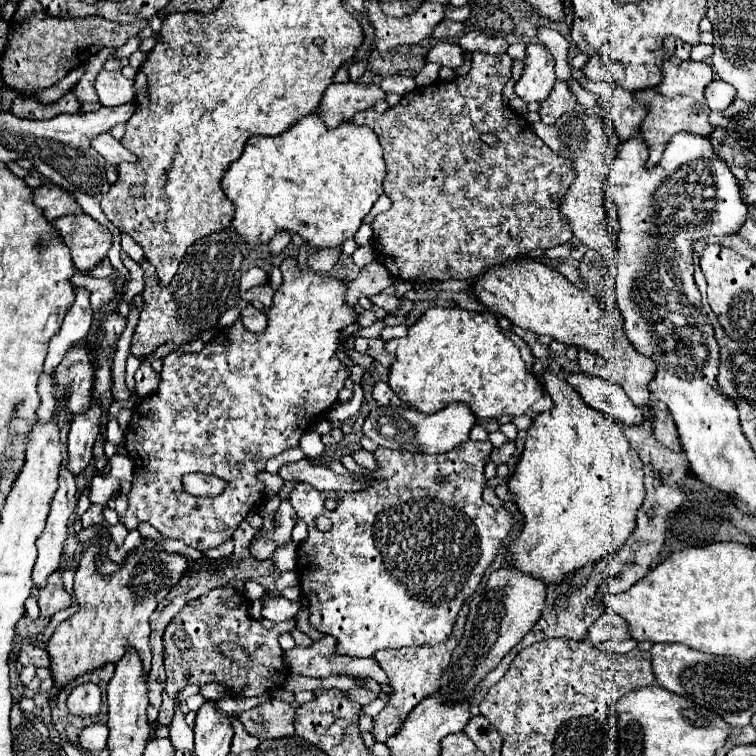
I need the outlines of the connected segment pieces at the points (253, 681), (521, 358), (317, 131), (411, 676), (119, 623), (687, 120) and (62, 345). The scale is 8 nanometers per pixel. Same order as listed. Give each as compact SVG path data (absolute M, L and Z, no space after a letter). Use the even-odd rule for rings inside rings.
M230 584L222 588L214 588L208 594L190 600L180 614L172 618L164 632L164 666L166 666L166 688L162 694L162 706L158 714L158 724L166 726L174 716L174 700L176 694L188 686L202 686L204 682L224 682L238 696L258 696L278 688L286 680L284 666L284 650L278 644L278 638L284 632L292 632L296 628L296 620L290 618L286 622L274 624L272 630L264 628L250 616L248 598L234 590ZM220 642L236 642L250 652L250 662L247 668L238 666L236 662L224 658L218 652Z
M428 308L410 328L404 338L386 342L386 350L396 354L396 362L390 366L390 388L402 402L414 406L424 414L434 414L452 402L464 402L476 414L476 418L500 418L502 414L540 414L554 408L552 398L546 396L544 386L532 372L532 360L528 344L512 332L504 332L492 312L470 312L462 308Z
M310 112L294 122L284 134L252 136L246 142L240 160L232 162L224 174L222 188L236 206L232 228L250 244L268 242L278 230L288 230L292 234L300 234L318 248L330 248L342 246L344 240L356 234L364 216L382 194L384 178L386 168L382 148L372 128L358 126L350 120L342 120L336 128L326 128L322 116L318 112Z
M464 604L462 610L460 610L460 614L458 614L454 632L452 632L452 636L450 636L450 640L448 640L446 644L414 646L414 648L396 648L396 650L388 648L388 650L378 650L378 652L374 654L374 658L378 660L378 664L382 666L382 670L388 674L390 686L394 688L394 694L390 696L390 702L388 702L386 708L376 716L376 726L374 726L374 730L372 730L372 734L376 736L378 742L384 742L384 740L388 740L390 736L396 736L396 732L398 732L400 726L404 724L406 716L410 714L410 710L412 710L422 698L434 694L434 692L440 688L440 676L442 676L442 672L450 666L452 652L454 652L454 648L458 646L458 642L462 640L466 618L468 618L468 606Z
M144 538L138 548L128 552L126 560L112 574L102 574L94 566L100 556L102 548L98 544L90 544L82 550L74 576L74 594L80 608L56 628L48 642L48 652L52 656L50 670L56 684L66 684L80 674L92 672L108 662L116 662L124 656L124 648L128 646L138 648L148 674L152 660L148 616L186 570L186 560L182 554L166 552L162 544L152 538Z
M686 60L686 62L680 62L678 66L664 62L662 64L662 82L654 88L634 92L636 100L644 102L648 108L648 114L640 126L646 142L648 142L648 148L650 148L650 158L646 162L648 168L654 168L660 162L660 156L672 134L686 130L686 132L694 132L700 136L708 136L714 132L714 126L708 120L710 108L704 100L704 88L712 80L714 80L714 70L706 62Z
M76 288L76 302L64 316L60 330L52 336L48 346L48 356L44 362L44 372L54 380L54 370L62 362L64 354L82 338L88 336L92 326L92 308L90 308L90 292L84 288Z

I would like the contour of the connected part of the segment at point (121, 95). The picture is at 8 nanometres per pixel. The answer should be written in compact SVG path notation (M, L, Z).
M100 70L96 76L96 94L104 106L120 106L134 100L132 80L126 80L120 72Z

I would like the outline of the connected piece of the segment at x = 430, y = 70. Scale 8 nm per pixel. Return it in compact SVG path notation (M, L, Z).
M426 63L424 68L418 72L415 77L416 85L418 88L423 88L424 86L428 86L433 84L438 79L439 70L434 68L435 63Z

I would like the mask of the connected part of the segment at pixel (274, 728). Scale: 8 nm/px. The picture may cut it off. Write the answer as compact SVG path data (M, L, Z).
M270 700L252 710L246 710L238 716L246 732L258 740L282 738L294 734L294 714L296 708L282 700Z

